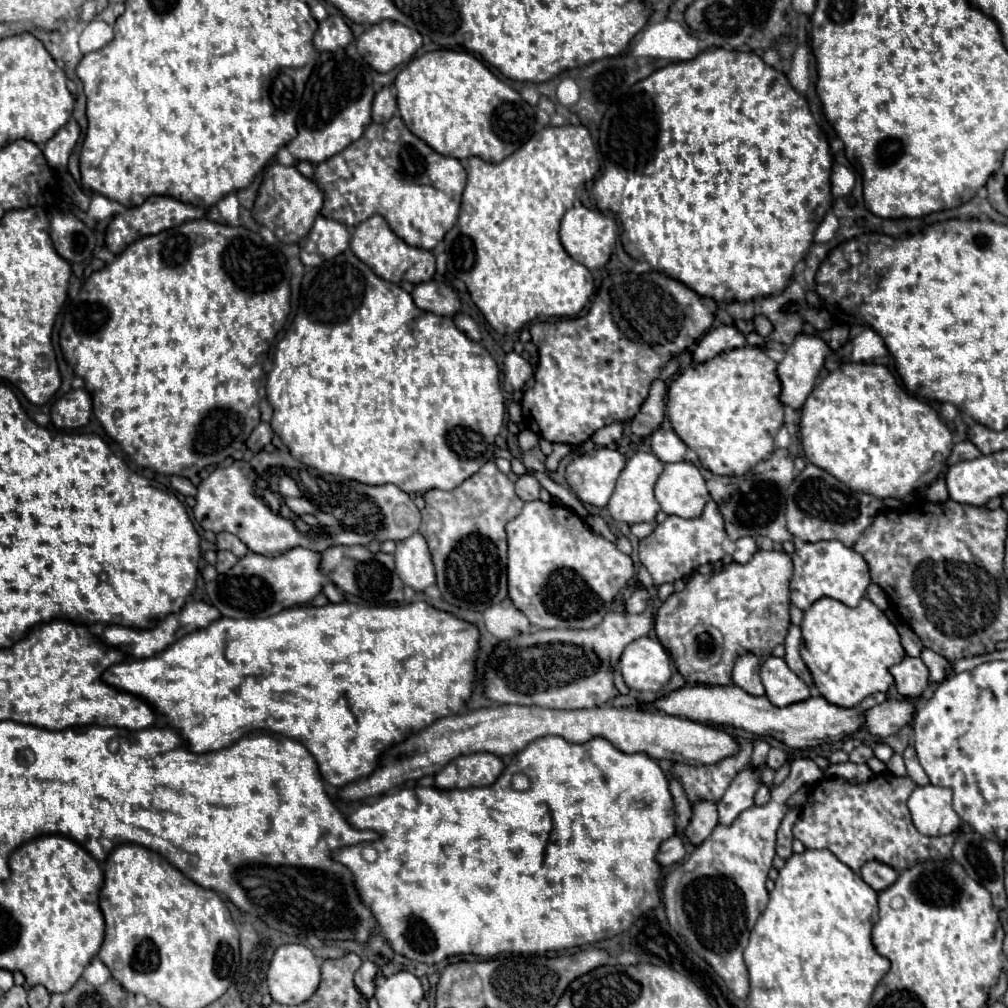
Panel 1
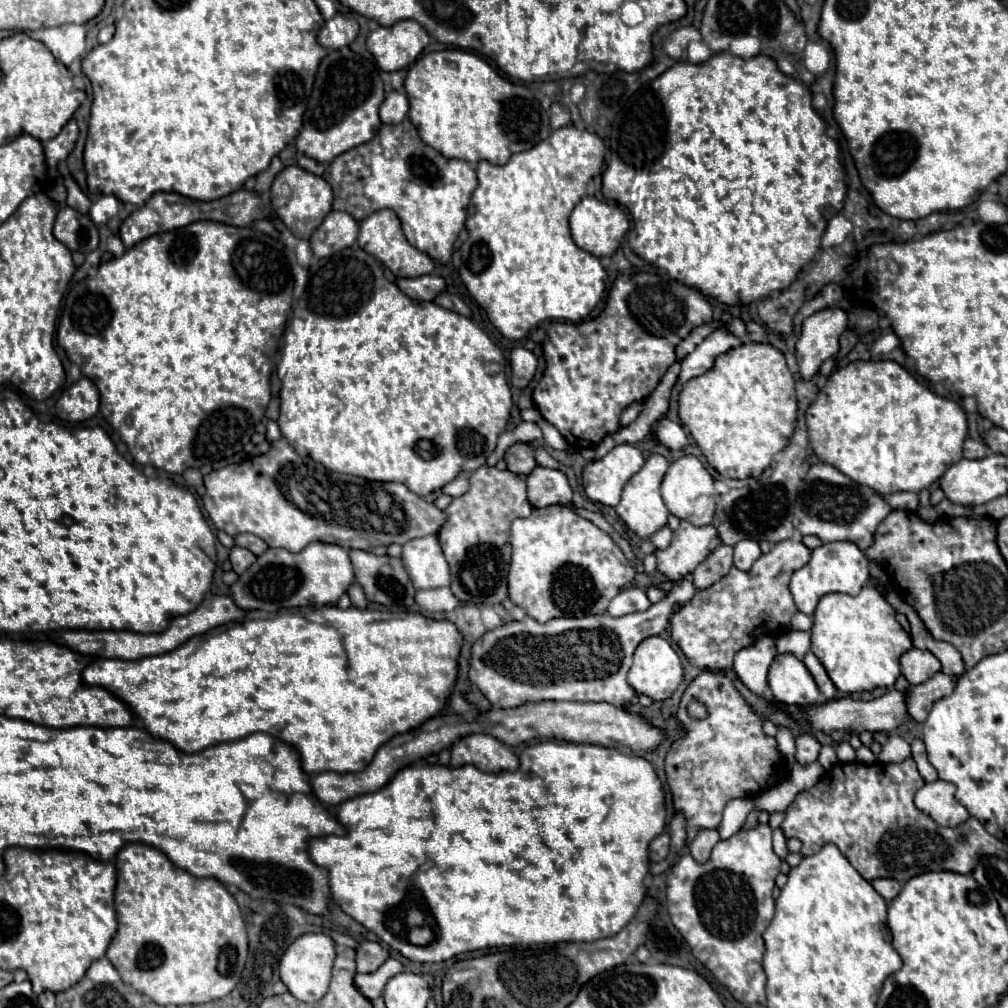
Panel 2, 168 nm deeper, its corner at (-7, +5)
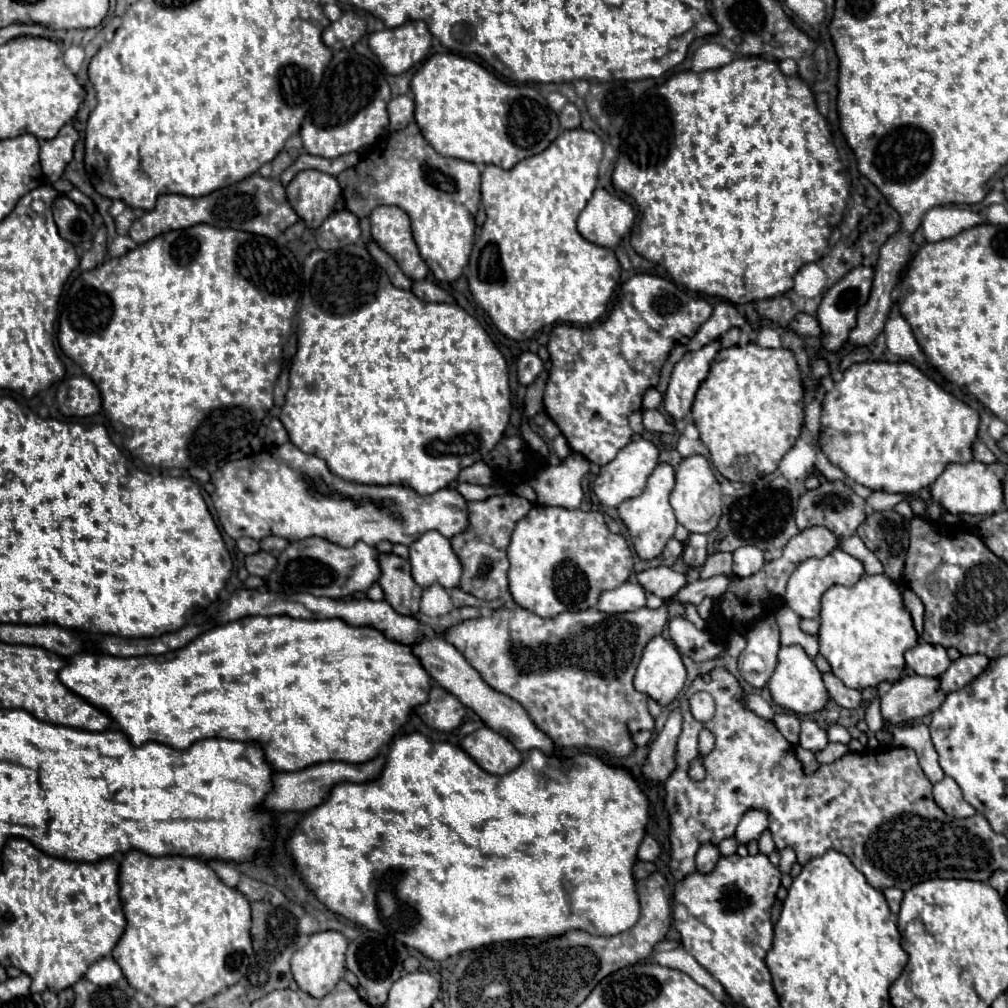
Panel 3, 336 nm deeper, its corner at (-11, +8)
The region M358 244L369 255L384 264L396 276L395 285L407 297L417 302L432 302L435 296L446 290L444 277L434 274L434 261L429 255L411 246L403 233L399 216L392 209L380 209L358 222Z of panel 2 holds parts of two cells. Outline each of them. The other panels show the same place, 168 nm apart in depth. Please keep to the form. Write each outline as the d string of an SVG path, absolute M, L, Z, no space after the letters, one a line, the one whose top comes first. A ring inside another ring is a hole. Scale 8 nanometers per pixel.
M380 209L358 222L358 244L369 255L384 264L396 277L417 278L422 275L434 274L434 261L429 255L411 246L403 233L399 216L392 209Z
M436 274L422 275L417 278L396 277L394 282L401 292L417 302L432 302L435 296L446 290L444 277Z

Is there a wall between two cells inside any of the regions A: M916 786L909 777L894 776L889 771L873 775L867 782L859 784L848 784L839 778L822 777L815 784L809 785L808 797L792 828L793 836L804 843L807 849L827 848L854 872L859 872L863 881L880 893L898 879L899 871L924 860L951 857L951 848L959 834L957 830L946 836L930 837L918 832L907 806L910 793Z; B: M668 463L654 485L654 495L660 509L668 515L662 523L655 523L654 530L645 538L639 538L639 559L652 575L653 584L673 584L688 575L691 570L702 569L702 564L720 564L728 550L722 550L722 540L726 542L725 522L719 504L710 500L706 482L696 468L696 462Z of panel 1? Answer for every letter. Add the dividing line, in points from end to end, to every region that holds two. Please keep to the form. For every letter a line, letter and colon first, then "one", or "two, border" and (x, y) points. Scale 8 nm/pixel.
A: two, border (859, 871), (859, 868), (869, 859), (879, 859), (898, 871)
B: two, border (710, 500), (704, 506), (701, 514), (695, 517), (685, 518), (673, 514), (668, 515)

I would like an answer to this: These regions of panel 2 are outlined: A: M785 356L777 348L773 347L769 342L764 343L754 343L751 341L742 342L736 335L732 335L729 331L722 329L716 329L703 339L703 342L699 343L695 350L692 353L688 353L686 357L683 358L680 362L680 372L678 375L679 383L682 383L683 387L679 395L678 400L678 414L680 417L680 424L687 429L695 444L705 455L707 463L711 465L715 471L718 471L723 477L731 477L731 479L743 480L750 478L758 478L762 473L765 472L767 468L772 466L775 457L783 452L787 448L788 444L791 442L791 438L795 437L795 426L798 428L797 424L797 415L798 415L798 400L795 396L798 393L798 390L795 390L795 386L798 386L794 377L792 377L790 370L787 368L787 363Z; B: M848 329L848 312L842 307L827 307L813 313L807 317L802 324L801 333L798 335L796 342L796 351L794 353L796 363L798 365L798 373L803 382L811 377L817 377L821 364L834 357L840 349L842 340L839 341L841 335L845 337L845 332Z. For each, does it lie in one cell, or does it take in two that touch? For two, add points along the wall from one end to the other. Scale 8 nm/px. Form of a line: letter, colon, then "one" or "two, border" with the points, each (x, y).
A: two, border (742, 344), (722, 352), (708, 369), (701, 374), (693, 376), (683, 384)
B: one

